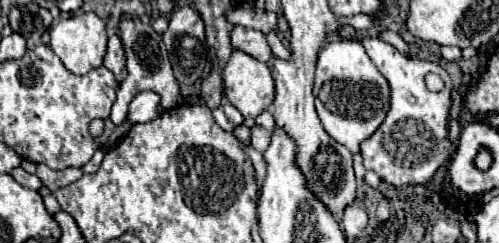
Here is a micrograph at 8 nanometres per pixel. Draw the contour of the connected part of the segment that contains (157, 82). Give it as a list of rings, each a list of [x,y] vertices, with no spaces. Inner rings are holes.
[[[123,18],[119,22],[119,38],[123,42],[123,50],[125,50],[125,62],[127,62],[127,78],[119,84],[117,90],[117,100],[112,106],[110,120],[116,125],[122,124],[127,117],[127,104],[133,100],[135,94],[139,94],[141,90],[153,90],[155,94],[159,94],[161,104],[165,110],[173,108],[179,102],[179,84],[173,76],[171,70],[171,62],[167,58],[167,50],[165,44],[161,40],[161,36],[151,28],[151,24],[143,24],[139,20],[129,20]]]

